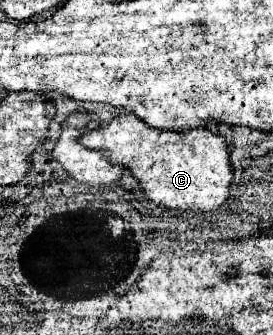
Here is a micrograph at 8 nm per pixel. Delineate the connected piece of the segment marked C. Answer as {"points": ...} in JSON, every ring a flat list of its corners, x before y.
{"points":[[122,112,100,130,82,136,82,144,92,150,104,150,114,164,132,172,146,198,162,208,212,212,228,200,234,170,228,158,228,144,224,136,212,134,206,128,192,128,190,132,166,132,150,128,132,112]]}

